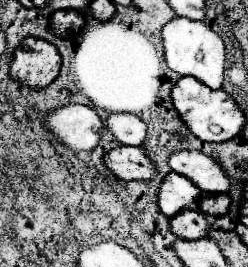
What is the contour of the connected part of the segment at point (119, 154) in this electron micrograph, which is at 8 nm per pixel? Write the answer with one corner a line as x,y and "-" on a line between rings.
120,146
104,154
104,164
118,180
148,180
154,176
154,166
144,158
140,146

